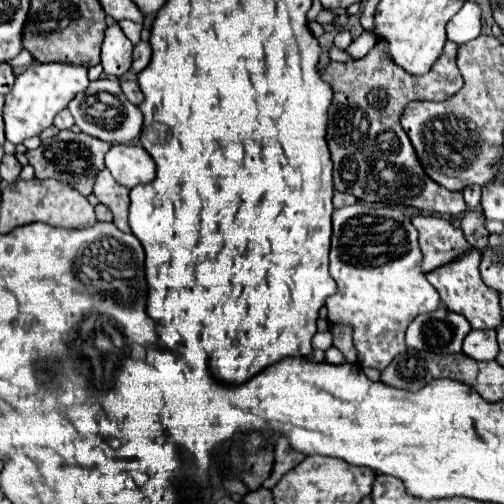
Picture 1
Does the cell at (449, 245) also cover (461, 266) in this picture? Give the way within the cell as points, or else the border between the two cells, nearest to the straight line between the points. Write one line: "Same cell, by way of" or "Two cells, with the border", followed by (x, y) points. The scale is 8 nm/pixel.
Two cells, with the border (425, 274), (446, 263), (450, 263), (450, 261), (453, 261), (456, 257), (469, 250), (471, 246)

